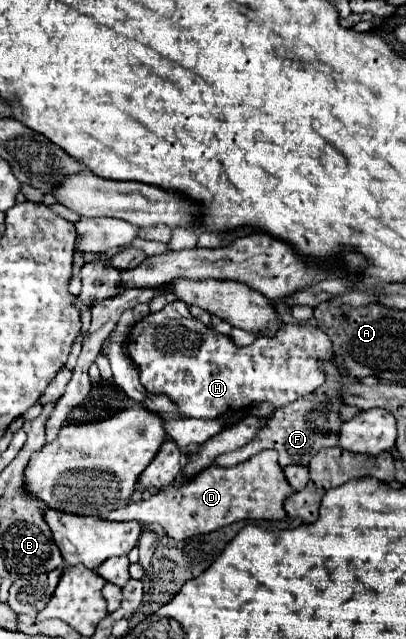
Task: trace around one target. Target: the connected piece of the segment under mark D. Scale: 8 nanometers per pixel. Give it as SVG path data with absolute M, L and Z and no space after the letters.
M265 449L235 467L209 465L207 469L199 471L189 481L181 483L177 489L169 485L161 493L151 495L149 499L129 503L111 511L105 519L139 521L145 525L157 523L165 529L165 533L171 539L181 541L185 537L211 533L215 529L221 529L241 519L285 519L287 515L283 509L283 503L291 495L293 495L293 489L287 483L277 463L277 451Z

